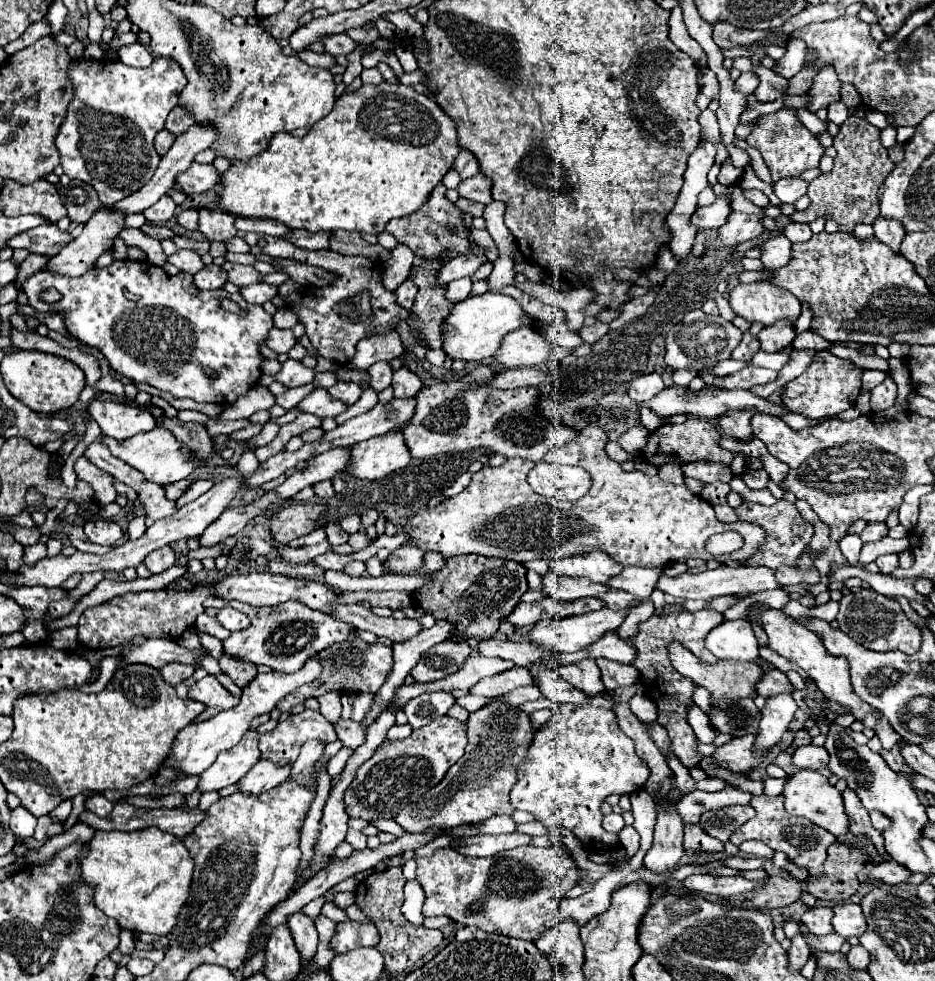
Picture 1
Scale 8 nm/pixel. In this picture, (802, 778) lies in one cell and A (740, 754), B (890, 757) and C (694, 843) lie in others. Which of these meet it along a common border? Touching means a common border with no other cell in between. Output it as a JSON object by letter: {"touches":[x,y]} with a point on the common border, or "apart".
{"A":"apart","B":"apart","C":"apart"}

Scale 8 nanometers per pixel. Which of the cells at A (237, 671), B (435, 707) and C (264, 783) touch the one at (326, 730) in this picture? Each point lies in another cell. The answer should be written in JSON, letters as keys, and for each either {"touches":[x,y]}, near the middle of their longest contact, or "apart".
{"A":"apart","B":"apart","C":{"touches":[276,764]}}

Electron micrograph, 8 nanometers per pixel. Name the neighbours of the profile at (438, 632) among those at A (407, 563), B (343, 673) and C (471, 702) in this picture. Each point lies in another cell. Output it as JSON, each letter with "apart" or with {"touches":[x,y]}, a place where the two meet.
{"A":"apart","B":{"touches":[389,671]},"C":"apart"}

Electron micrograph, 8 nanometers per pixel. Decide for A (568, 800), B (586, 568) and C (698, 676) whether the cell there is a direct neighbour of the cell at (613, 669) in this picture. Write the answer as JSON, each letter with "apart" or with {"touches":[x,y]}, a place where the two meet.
{"A":{"touches":[620,686]},"B":"apart","C":"apart"}

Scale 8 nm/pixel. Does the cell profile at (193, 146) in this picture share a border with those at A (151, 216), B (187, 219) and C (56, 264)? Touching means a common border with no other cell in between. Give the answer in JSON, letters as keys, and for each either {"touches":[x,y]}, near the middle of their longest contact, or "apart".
{"A":{"touches":[154,202]},"B":"apart","C":{"touches":[119,211]}}

